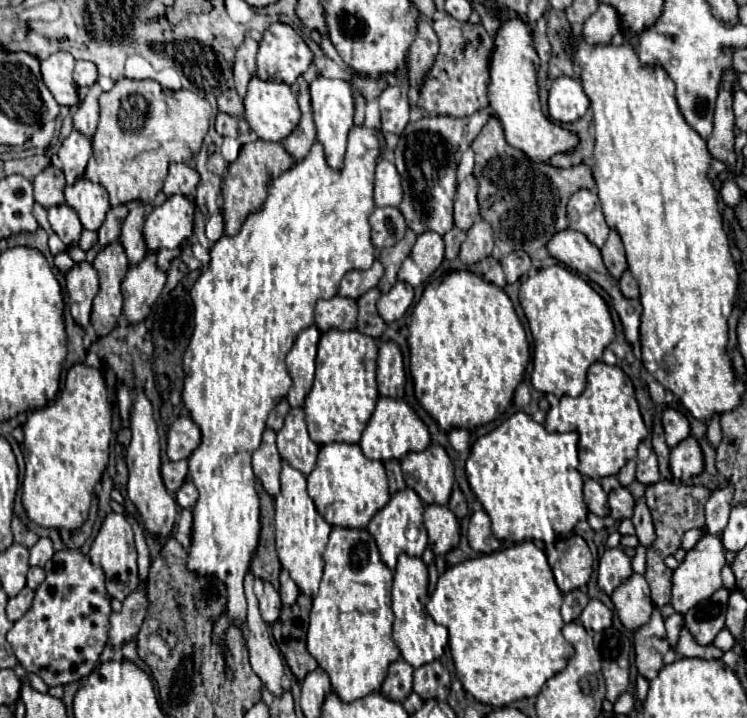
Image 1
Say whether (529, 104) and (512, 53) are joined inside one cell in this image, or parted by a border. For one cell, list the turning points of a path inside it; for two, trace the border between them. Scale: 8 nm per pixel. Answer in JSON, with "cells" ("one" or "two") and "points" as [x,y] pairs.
{"cells":"one","points":[[519,80]]}

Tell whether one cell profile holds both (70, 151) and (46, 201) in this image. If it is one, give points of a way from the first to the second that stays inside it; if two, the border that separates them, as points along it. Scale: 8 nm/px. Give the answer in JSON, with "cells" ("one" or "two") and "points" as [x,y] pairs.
{"cells":"two","points":[[50,166],[55,166],[57,169],[60,169],[63,172],[63,175],[66,179],[66,186]]}

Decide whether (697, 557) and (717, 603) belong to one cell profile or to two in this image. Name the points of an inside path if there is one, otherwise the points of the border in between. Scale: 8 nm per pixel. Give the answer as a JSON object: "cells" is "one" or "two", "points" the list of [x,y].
{"cells":"two","points":[[684,616],[689,609],[698,605],[701,601],[707,600],[715,591],[723,587]]}

